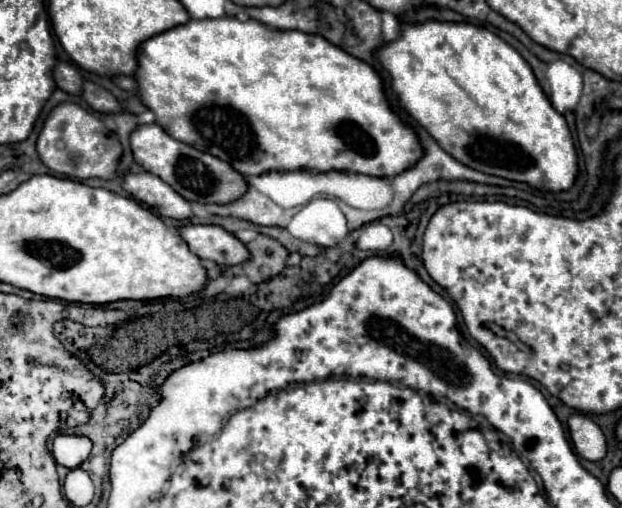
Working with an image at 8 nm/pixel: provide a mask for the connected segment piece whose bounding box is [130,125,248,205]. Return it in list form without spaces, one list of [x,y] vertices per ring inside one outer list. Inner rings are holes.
[[[140,125],[130,135],[130,145],[136,163],[160,177],[164,183],[168,183],[178,195],[182,195],[190,203],[216,203],[216,205],[228,205],[238,199],[242,199],[248,191],[248,181],[244,175],[234,171],[230,163],[194,149],[192,145],[186,145],[174,137],[170,137],[160,125]]]

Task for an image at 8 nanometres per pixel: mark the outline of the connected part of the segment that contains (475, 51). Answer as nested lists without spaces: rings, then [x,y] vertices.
[[[438,21],[404,23],[400,39],[390,41],[382,49],[378,49],[378,59],[384,65],[384,69],[388,69],[390,77],[392,77],[392,91],[398,95],[400,105],[426,131],[430,131],[430,135],[434,135],[434,139],[438,139],[438,143],[442,145],[444,151],[450,151],[450,155],[454,155],[454,159],[458,159],[460,163],[466,163],[468,167],[474,167],[476,171],[482,171],[482,173],[488,173],[488,175],[528,183],[530,187],[540,189],[540,191],[568,191],[574,185],[574,181],[578,177],[578,153],[576,153],[576,147],[574,147],[574,141],[572,141],[572,135],[570,135],[566,119],[552,107],[550,99],[540,89],[540,85],[538,85],[536,77],[534,77],[534,71],[522,59],[522,55],[514,47],[510,47],[506,41],[502,41],[498,35],[494,35],[492,31],[488,31],[484,27],[470,25],[470,23],[438,23]]]

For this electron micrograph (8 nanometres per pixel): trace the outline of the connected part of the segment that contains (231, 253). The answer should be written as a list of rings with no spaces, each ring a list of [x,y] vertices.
[[[184,225],[180,229],[180,237],[200,259],[208,259],[218,265],[240,265],[250,259],[248,247],[218,225]]]

